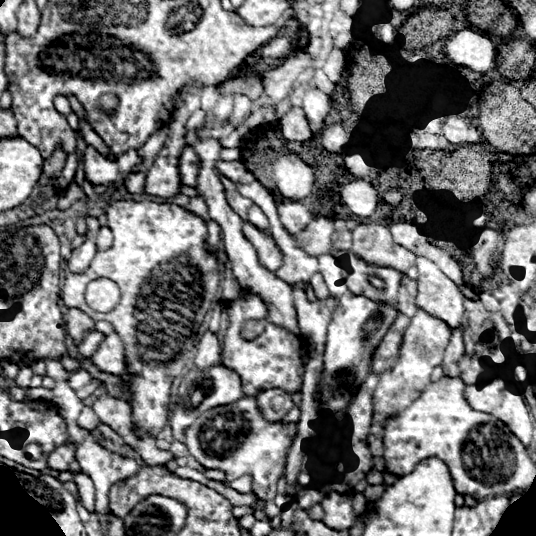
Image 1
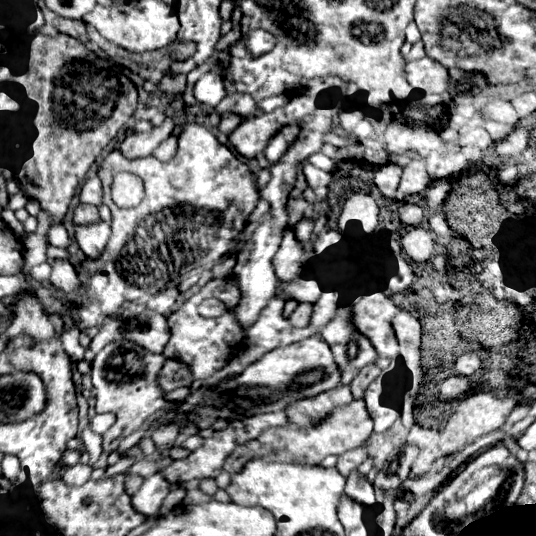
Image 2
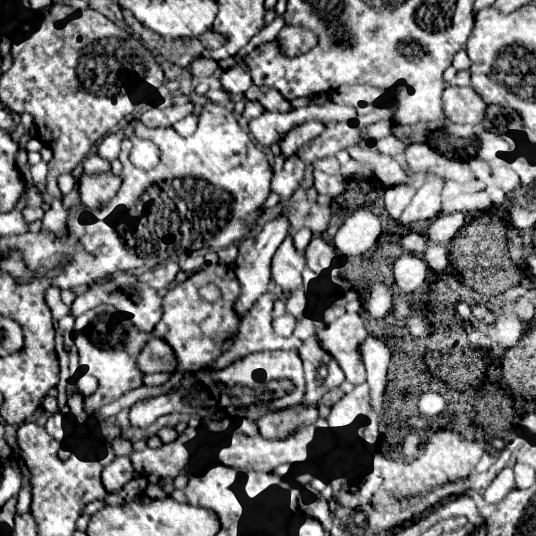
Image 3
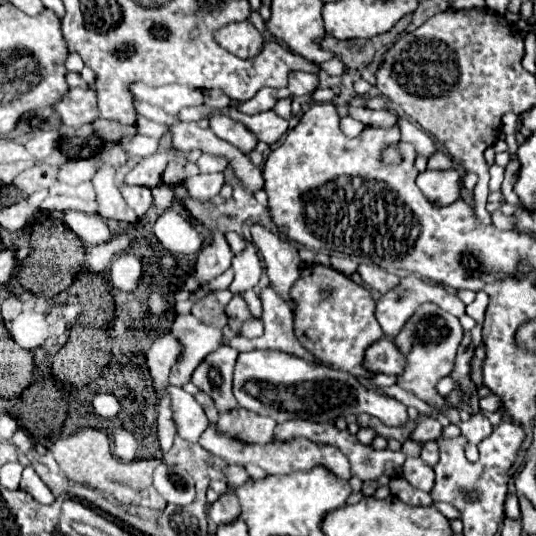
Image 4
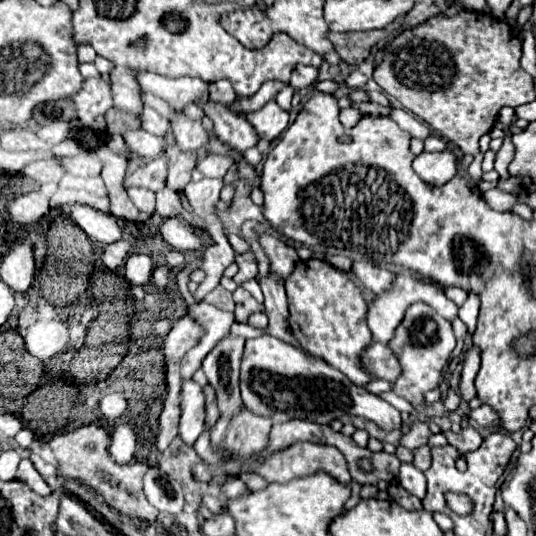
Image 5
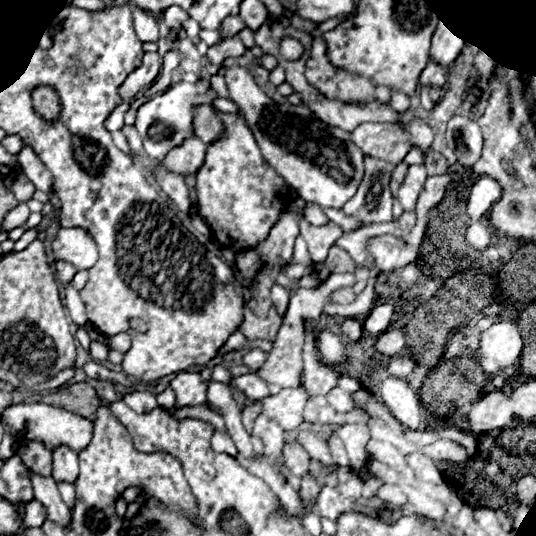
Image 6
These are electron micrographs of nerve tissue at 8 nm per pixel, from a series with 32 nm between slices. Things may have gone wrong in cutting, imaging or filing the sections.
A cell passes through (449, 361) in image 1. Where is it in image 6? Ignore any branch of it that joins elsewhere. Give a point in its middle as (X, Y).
(400, 103)

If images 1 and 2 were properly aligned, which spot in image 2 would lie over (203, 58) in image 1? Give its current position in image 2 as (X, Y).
(358, 72)

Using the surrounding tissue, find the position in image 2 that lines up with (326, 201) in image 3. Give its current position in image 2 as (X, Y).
(322, 194)

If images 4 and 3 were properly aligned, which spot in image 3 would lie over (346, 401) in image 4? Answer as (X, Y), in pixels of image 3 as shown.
(189, 401)

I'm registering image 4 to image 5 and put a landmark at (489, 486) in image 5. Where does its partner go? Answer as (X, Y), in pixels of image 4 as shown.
(502, 475)

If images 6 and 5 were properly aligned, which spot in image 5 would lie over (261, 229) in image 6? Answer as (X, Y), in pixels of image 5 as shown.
(292, 290)

